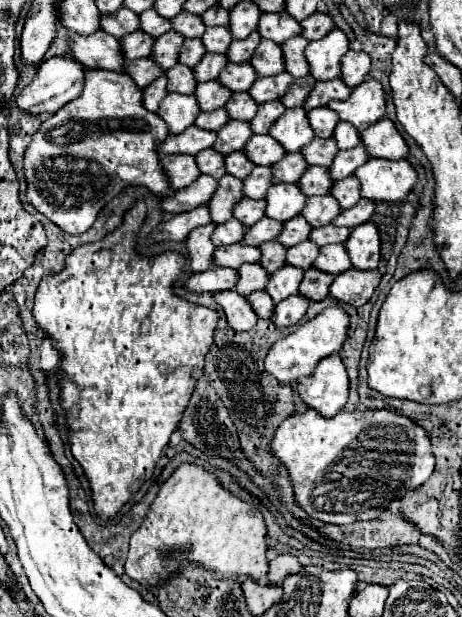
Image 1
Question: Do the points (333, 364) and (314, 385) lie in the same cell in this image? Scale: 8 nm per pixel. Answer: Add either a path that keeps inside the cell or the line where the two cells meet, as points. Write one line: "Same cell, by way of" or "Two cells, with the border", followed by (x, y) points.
Same cell, by way of (318, 371)

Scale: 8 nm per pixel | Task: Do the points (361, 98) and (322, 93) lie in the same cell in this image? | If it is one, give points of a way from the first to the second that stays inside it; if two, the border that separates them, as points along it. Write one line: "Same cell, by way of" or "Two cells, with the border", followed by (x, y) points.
Two cells, with the border (329, 105), (329, 102), (331, 100), (346, 100), (353, 93), (353, 89)

